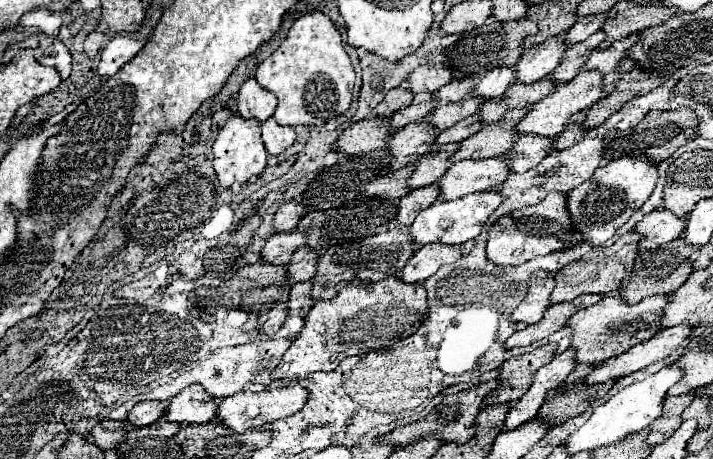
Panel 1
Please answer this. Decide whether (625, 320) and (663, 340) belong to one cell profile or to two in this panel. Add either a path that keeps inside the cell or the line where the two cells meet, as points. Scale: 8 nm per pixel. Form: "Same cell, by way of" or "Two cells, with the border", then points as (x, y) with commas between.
Two cells, with the border (593, 366), (596, 363), (609, 359), (611, 356), (626, 351), (626, 349), (642, 341), (651, 339), (658, 331), (661, 331), (661, 328)

